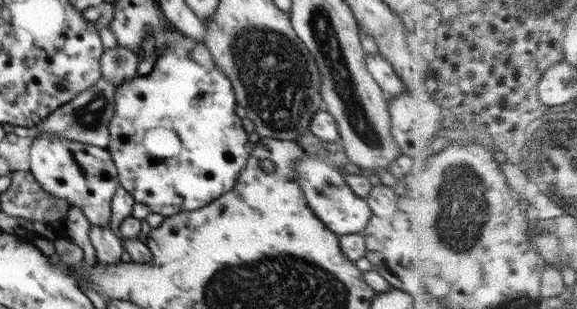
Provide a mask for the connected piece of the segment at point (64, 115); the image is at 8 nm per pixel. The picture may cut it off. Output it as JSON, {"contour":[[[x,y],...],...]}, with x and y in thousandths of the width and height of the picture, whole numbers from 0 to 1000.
{"contour":[[[175,249],[159,285],[139,298],[128,320],[95,353],[80,385],[54,417],[55,443],[61,447],[71,430],[90,430],[120,456],[185,479],[189,469],[189,398],[198,372],[198,301],[201,301],[201,288],[201,272],[194,272],[184,252]]]}

